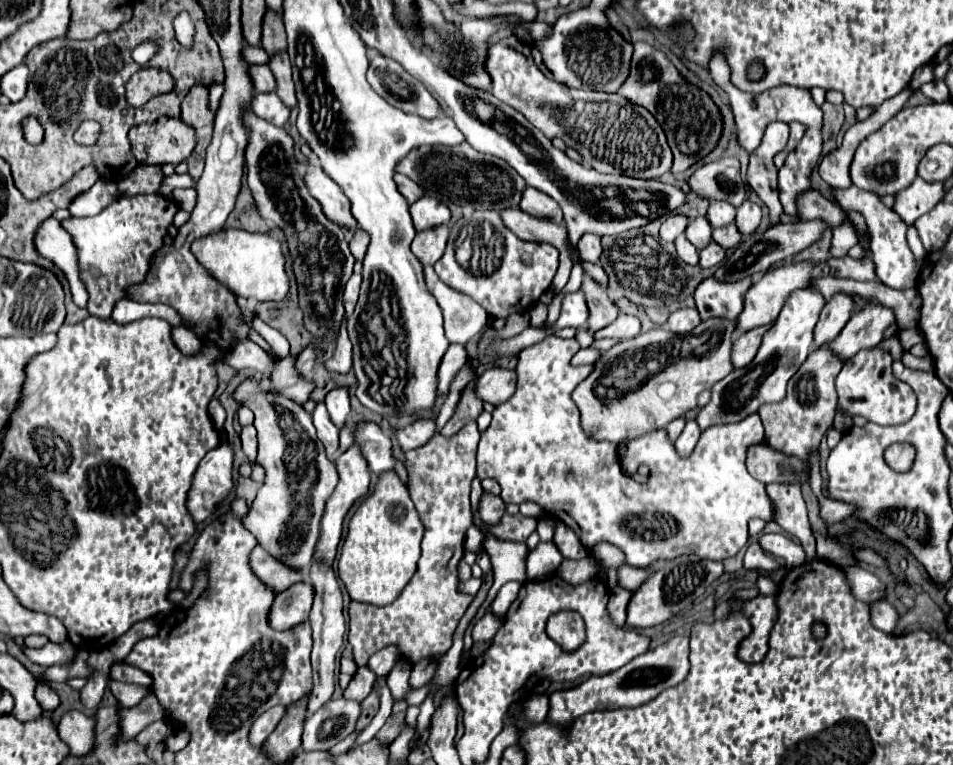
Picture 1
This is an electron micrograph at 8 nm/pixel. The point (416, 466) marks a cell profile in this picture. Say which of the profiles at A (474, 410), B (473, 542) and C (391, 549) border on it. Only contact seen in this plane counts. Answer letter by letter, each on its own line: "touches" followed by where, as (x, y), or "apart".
A: touches (458, 430)
B: touches (465, 537)
C: touches (417, 561)

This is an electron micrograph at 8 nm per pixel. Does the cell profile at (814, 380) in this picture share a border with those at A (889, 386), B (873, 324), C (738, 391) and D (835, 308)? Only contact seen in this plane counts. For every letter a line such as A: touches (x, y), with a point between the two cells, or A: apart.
A: touches (836, 388)
B: touches (834, 354)
C: touches (786, 384)
D: touches (821, 345)

